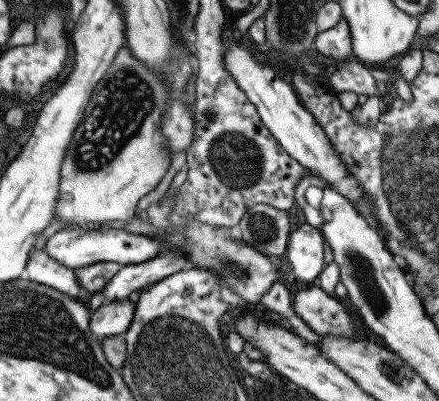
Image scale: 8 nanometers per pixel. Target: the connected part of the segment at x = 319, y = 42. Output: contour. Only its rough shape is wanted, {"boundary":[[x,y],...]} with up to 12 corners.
{"boundary":[[344,18],[315,39],[317,52],[341,62],[352,58]]}

